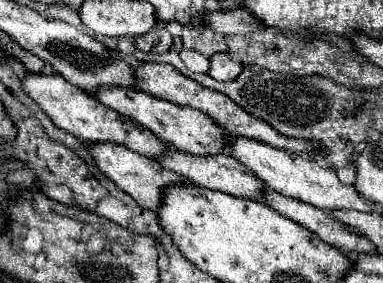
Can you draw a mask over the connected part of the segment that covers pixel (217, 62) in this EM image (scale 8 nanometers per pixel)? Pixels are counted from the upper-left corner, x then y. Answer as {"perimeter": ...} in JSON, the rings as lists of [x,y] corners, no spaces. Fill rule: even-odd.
{"perimeter":[[[214,54],[210,58],[210,76],[220,80],[220,82],[226,82],[226,80],[234,80],[240,72],[244,70],[242,62],[236,62],[234,58],[230,58],[230,54]]]}

